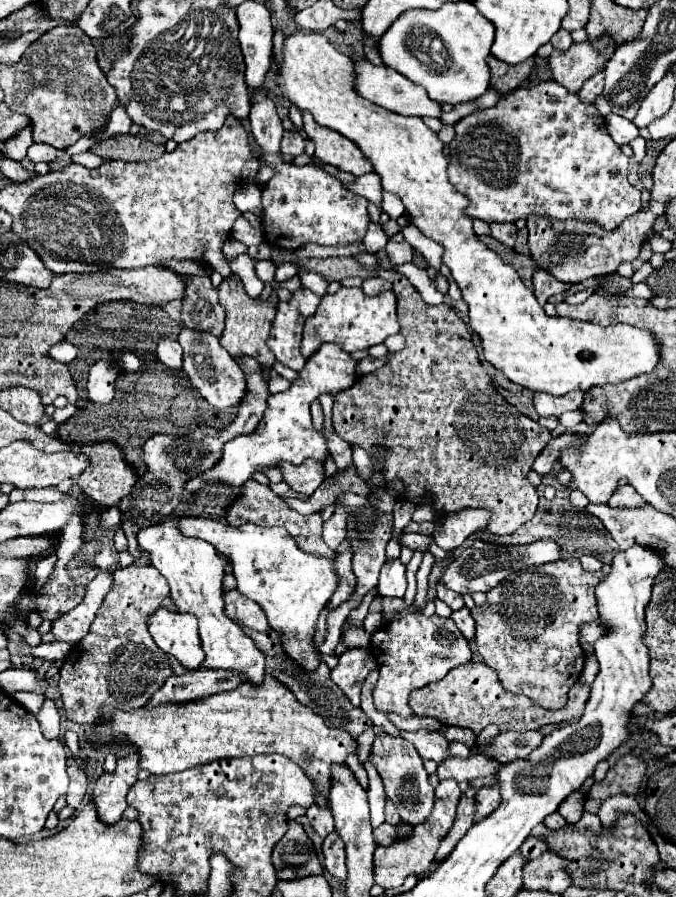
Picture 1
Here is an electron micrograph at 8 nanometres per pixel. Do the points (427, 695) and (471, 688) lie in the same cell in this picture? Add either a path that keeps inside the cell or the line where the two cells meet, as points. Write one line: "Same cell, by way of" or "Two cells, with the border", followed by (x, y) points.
Same cell, by way of (457, 688)

